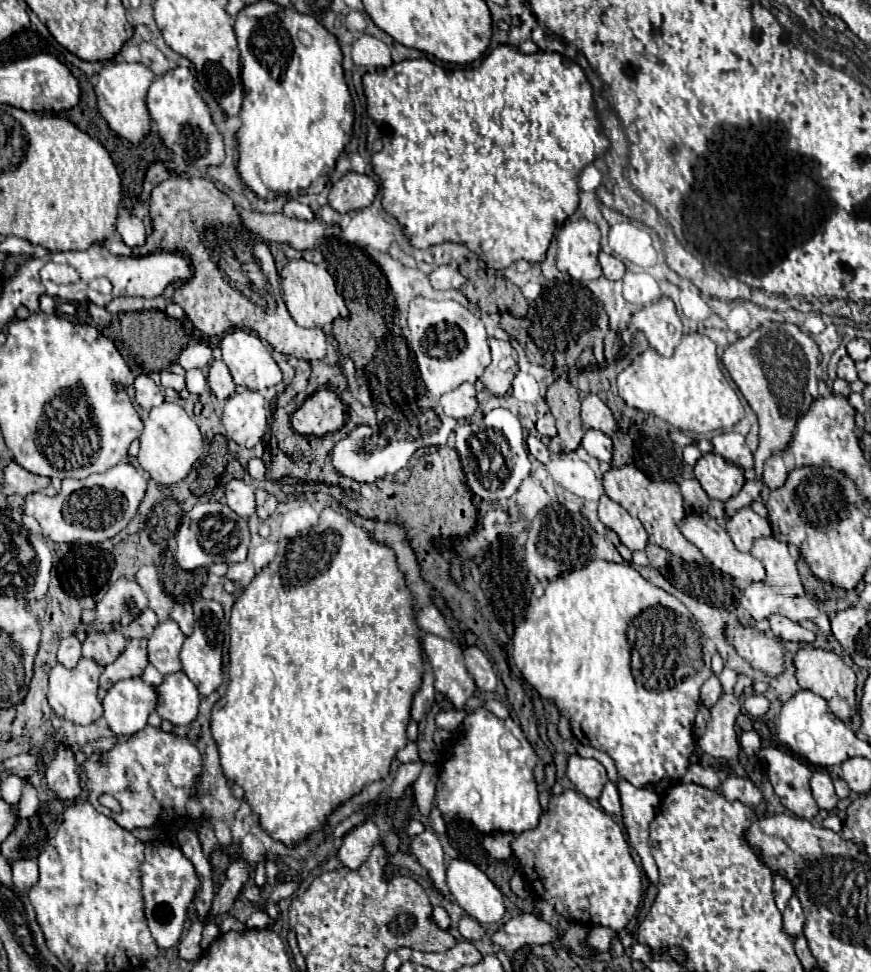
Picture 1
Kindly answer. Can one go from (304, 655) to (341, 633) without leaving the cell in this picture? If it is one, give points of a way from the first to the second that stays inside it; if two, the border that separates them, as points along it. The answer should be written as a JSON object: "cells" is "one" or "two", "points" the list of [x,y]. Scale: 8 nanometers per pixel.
{"cells":"one","points":[[335,634],[336,625],[342,631]]}

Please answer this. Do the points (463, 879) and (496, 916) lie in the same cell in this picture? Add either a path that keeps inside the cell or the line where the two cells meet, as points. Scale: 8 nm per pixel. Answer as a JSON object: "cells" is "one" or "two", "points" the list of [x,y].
{"cells":"one","points":[[479,896]]}

